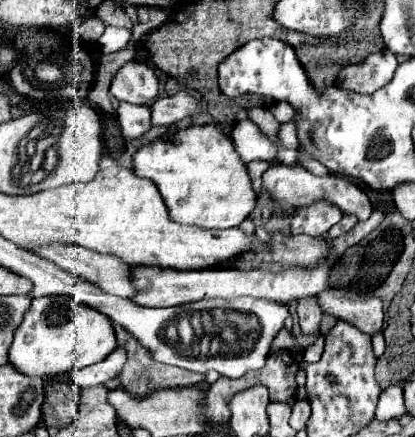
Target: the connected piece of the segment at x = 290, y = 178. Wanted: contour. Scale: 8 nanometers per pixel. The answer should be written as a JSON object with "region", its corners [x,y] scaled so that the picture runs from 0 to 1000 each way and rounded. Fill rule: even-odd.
{"region":[[[651,378],[646,391],[631,400],[636,405],[636,428],[651,437],[655,455],[670,460],[680,474],[728,474],[728,469],[752,469],[757,460],[771,460],[771,455],[786,455],[805,469],[819,474],[824,487],[834,492],[853,492],[863,501],[887,501],[892,487],[896,487],[896,465],[887,455],[887,446],[863,428],[853,423],[839,405],[829,400],[781,400],[781,405],[766,405],[757,396],[747,396],[737,382],[728,378]]]}

